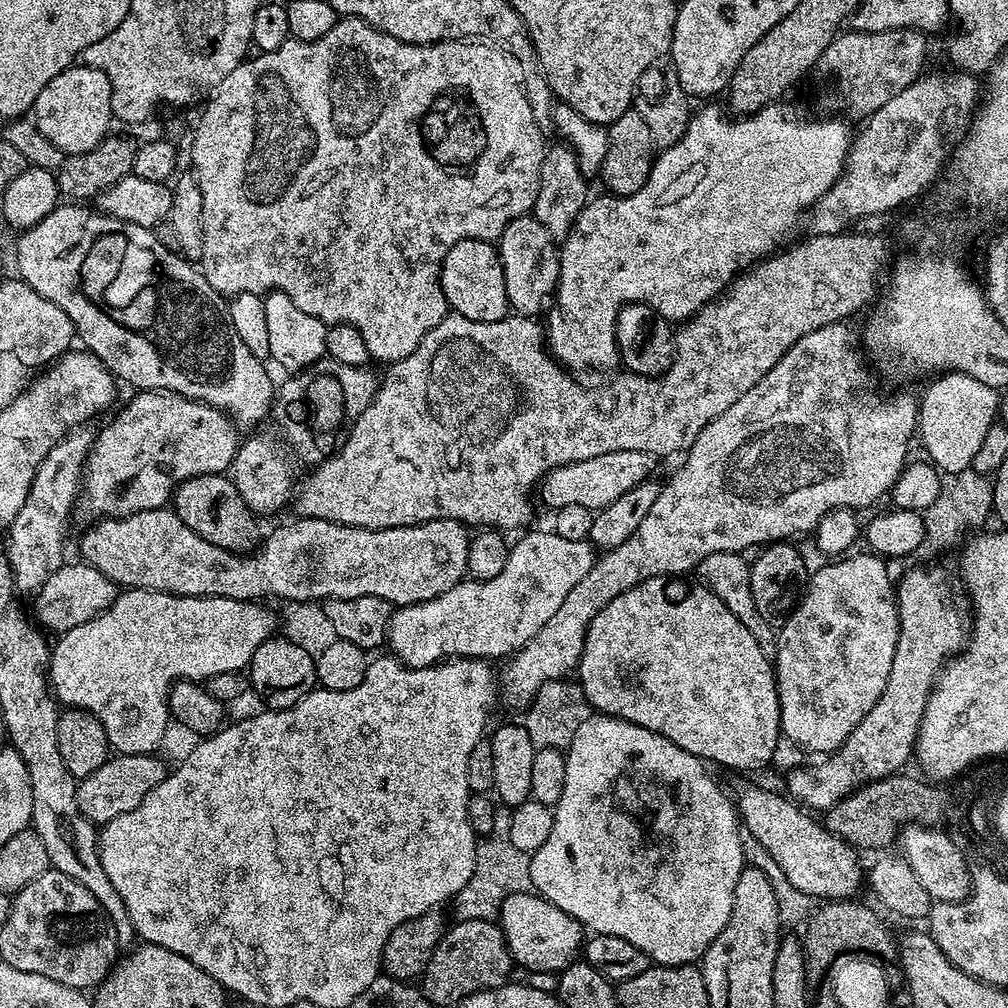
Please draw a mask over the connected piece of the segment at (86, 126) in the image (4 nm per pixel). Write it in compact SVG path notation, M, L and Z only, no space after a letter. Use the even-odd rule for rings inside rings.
M73 66L42 86L42 94L38 94L32 103L30 116L38 130L42 130L42 134L46 134L58 150L70 156L82 154L86 150L94 150L94 146L109 135L108 123L114 120L110 106L111 93L110 78L106 78L102 70Z

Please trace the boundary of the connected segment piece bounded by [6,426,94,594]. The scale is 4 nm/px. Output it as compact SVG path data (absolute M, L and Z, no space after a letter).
M81 426L56 442L56 445L42 458L36 467L30 492L26 494L26 502L22 502L22 510L14 514L14 522L7 525L8 553L6 559L12 568L12 577L16 583L17 593L35 594L65 563L64 535L68 532L68 519L72 516L72 507L78 504L82 492L84 463L88 461L88 451L92 448L93 433Z

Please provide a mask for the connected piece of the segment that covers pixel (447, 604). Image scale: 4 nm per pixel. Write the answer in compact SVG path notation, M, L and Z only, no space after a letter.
M554 530L548 532L525 531L517 544L513 543L508 550L506 566L489 580L473 580L465 578L455 584L446 594L438 594L438 598L430 598L421 604L405 604L397 607L388 624L386 644L391 655L407 664L409 668L429 668L449 658L483 658L496 662L499 656L511 657L525 648L542 626L554 618L558 606L566 602L566 594L590 574L597 562L598 552L588 540L570 542L570 538L562 538Z

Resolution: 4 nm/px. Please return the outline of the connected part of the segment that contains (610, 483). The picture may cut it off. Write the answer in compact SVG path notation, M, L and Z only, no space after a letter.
M614 450L610 454L598 454L598 458L586 458L582 462L570 462L566 466L551 468L538 485L538 500L549 510L562 506L586 506L599 510L610 506L614 498L622 498L626 490L634 490L643 480L649 479L658 464L657 457L642 450Z

